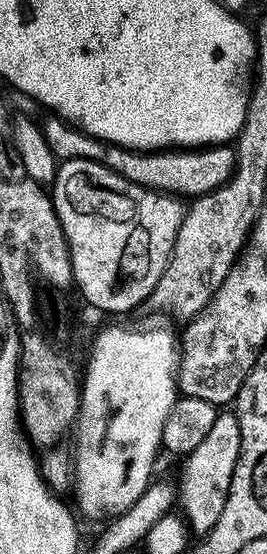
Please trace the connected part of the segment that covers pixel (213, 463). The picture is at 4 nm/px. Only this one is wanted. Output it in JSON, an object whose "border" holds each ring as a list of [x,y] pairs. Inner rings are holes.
{"border":[[[220,412],[217,413],[214,428],[210,428],[206,440],[202,440],[202,444],[198,444],[198,448],[194,448],[194,452],[183,459],[184,467],[181,468],[180,480],[178,479],[178,506],[187,525],[195,533],[197,530],[197,535],[207,534],[214,528],[214,524],[218,524],[218,516],[222,516],[239,455],[240,429],[236,415],[232,412]]]}

